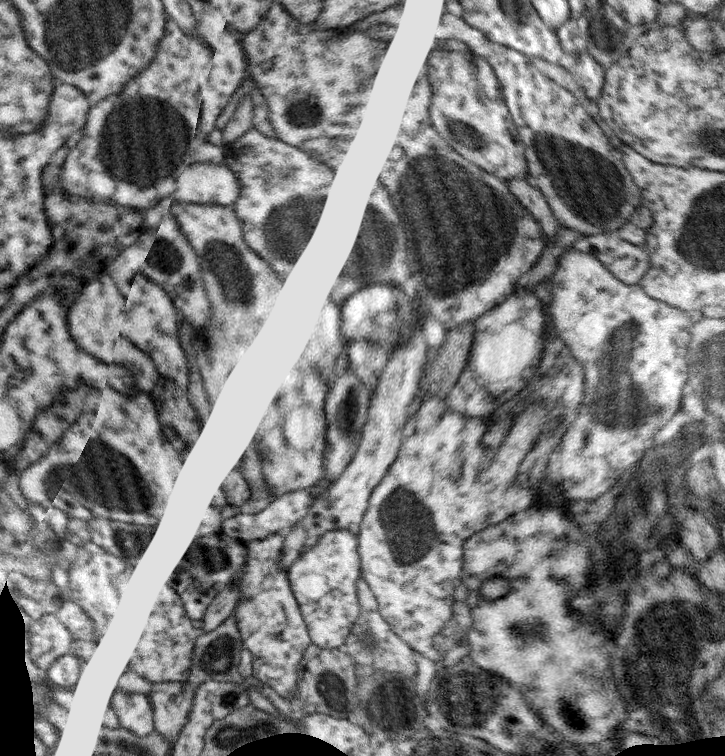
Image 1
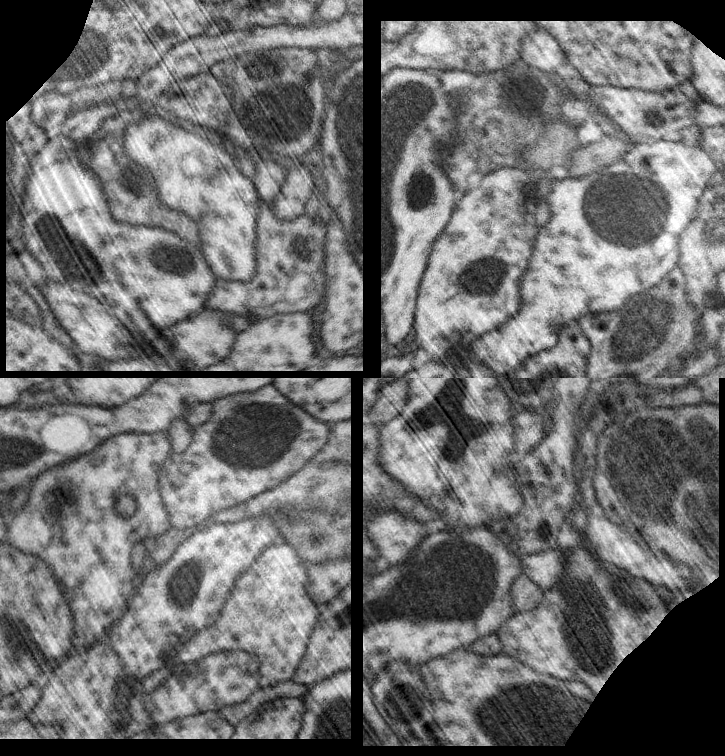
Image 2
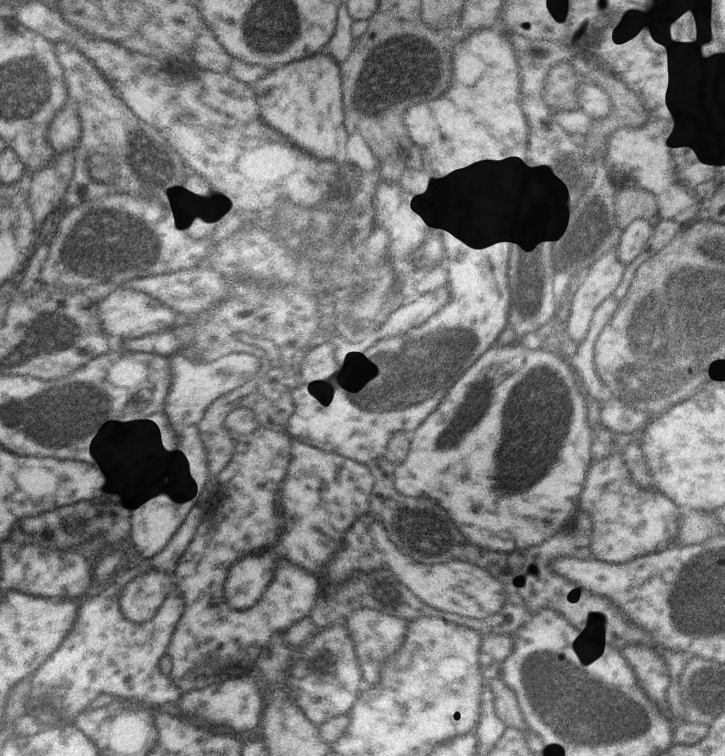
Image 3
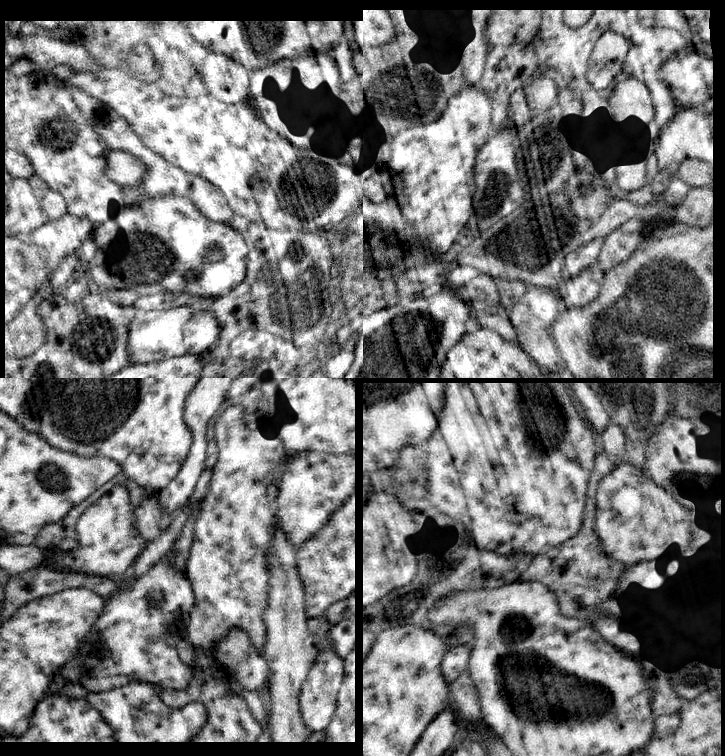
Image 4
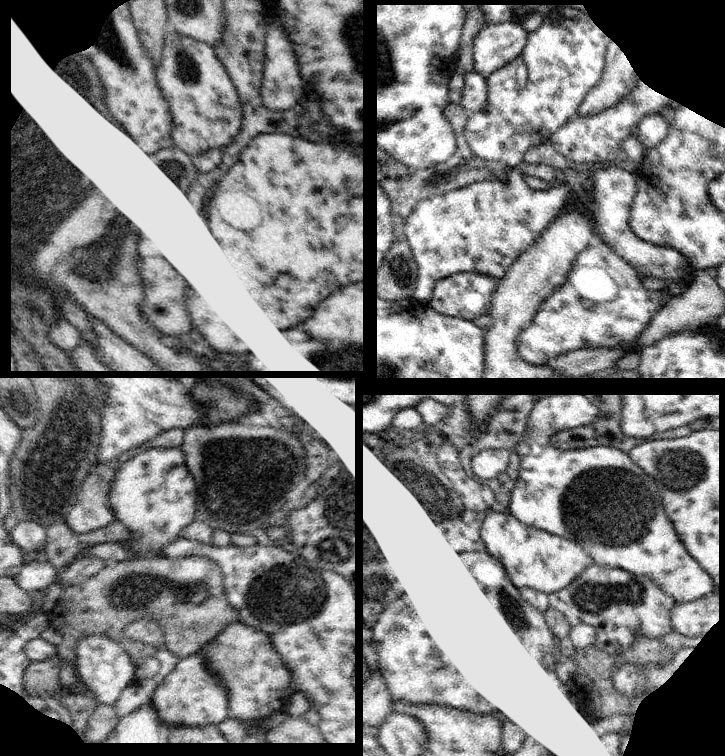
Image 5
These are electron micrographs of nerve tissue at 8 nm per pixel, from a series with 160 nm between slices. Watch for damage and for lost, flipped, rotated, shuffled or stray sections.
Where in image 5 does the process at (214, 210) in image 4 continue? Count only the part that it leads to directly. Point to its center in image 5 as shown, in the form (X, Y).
(374, 705)

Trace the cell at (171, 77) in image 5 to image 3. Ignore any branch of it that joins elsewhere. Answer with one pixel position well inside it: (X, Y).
(629, 521)

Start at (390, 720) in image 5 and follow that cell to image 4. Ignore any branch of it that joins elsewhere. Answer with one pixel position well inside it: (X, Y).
(124, 169)

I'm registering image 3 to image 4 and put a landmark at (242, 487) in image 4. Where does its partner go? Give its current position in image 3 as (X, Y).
(256, 480)

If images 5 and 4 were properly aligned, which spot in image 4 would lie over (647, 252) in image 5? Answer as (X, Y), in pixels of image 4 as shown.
(225, 637)

